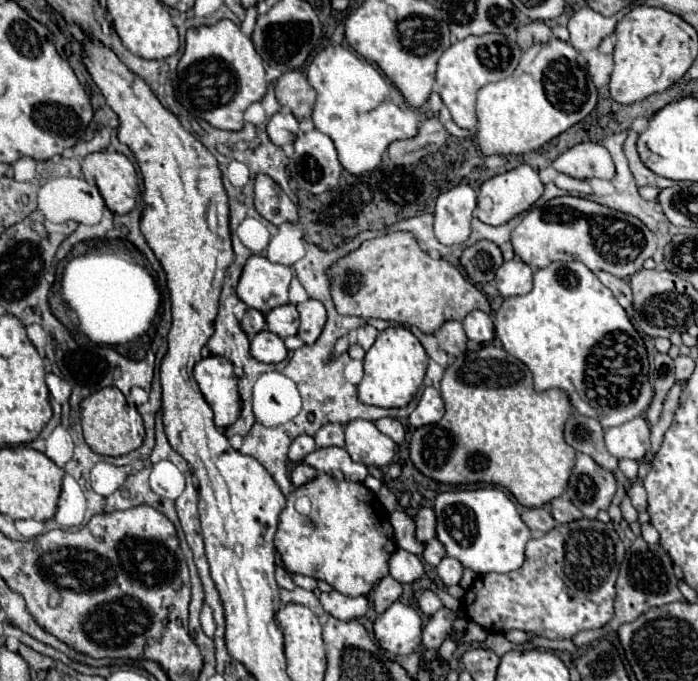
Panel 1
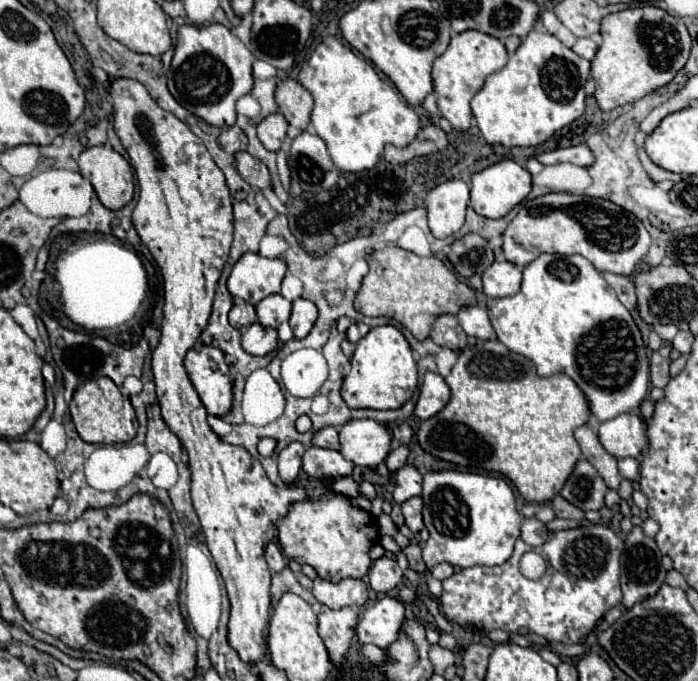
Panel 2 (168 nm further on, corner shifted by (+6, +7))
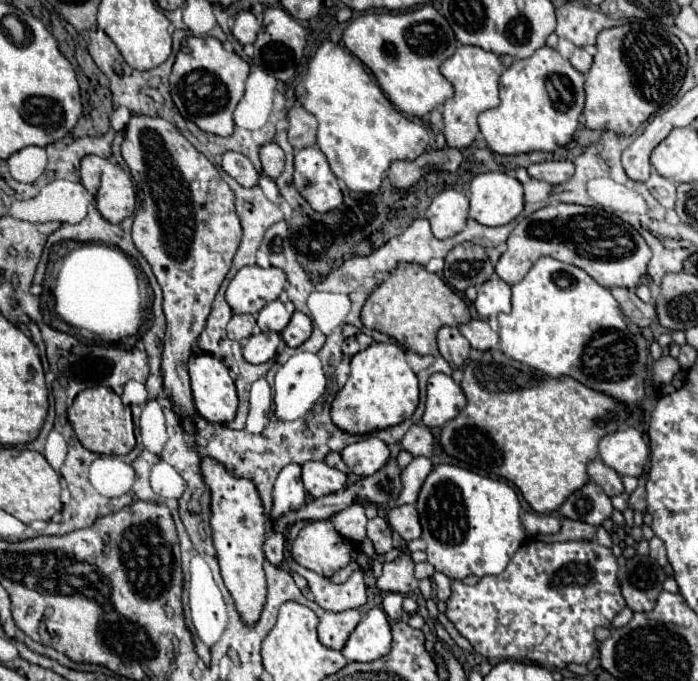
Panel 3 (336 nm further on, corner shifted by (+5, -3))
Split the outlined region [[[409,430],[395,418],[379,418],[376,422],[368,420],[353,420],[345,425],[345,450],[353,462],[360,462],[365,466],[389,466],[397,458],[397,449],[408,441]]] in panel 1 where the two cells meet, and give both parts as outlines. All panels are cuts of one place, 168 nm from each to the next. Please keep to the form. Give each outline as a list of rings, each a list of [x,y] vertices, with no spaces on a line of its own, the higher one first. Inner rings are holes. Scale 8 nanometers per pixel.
[[[379,418],[374,424],[376,424],[376,428],[378,428],[382,434],[386,434],[386,436],[392,438],[397,446],[403,445],[408,441],[409,430],[405,429],[403,424],[395,418]]]
[[[353,420],[345,425],[345,450],[353,462],[365,466],[389,466],[397,458],[398,446],[382,434],[374,422]]]

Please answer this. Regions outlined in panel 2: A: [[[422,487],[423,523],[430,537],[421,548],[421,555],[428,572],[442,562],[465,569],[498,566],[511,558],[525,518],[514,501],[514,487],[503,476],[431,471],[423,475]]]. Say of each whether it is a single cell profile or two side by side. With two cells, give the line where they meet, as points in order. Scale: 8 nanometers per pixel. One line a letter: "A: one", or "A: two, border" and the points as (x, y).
A: one

